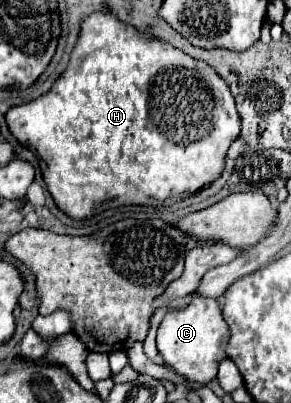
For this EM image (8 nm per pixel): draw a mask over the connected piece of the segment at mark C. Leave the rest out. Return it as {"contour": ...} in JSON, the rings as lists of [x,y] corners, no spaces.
{"contour":[[[193,294],[191,302],[181,310],[169,310],[157,330],[157,350],[165,364],[189,382],[209,384],[217,376],[217,366],[227,358],[225,348],[231,338],[229,326],[221,314],[221,306],[215,298]]]}

